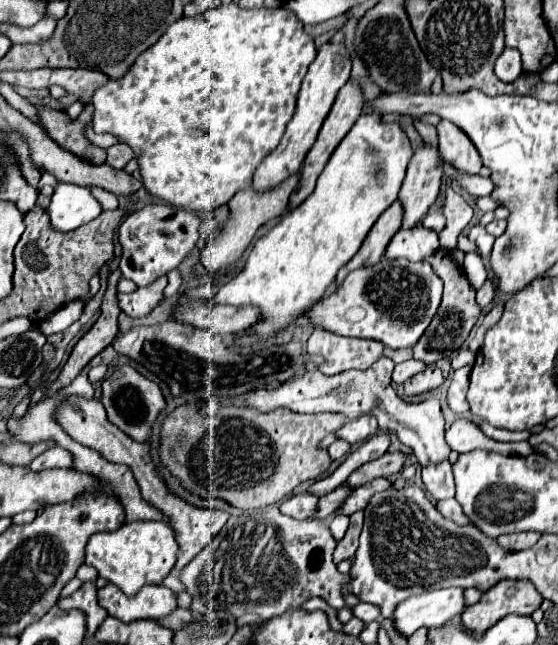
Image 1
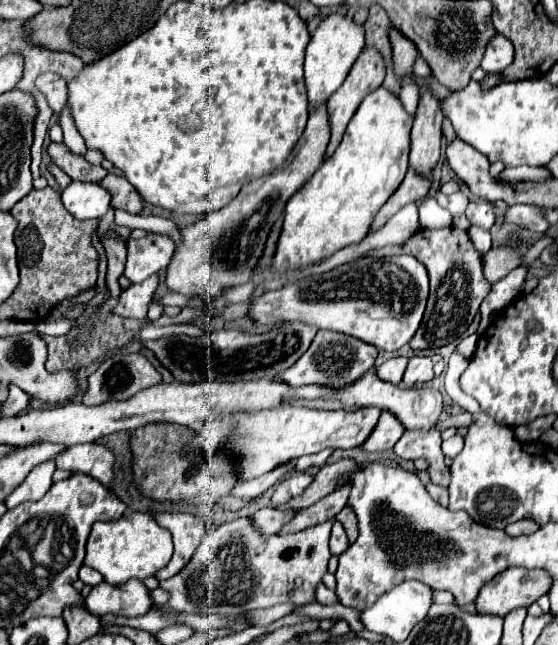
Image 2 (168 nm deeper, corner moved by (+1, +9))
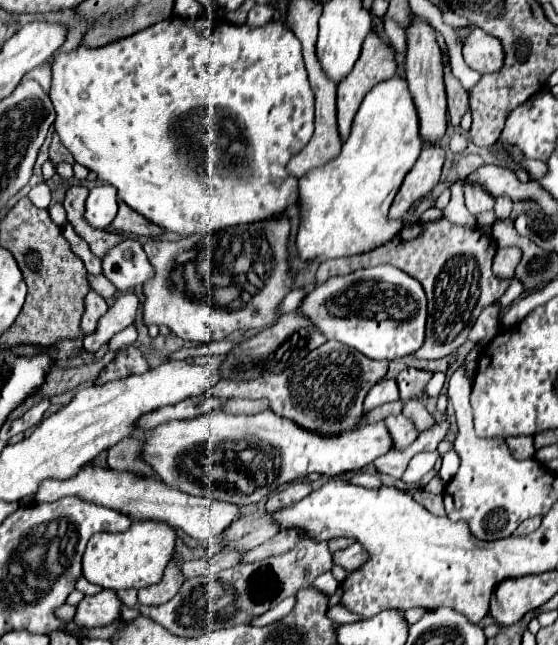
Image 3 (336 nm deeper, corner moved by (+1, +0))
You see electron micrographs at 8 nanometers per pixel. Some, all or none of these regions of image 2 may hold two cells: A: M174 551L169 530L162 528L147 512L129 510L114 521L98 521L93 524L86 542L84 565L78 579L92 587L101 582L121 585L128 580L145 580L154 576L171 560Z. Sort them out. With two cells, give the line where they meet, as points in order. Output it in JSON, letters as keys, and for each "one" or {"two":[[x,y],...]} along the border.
{"A":{"two":[[84,565],[93,567],[102,576],[104,581]]}}

